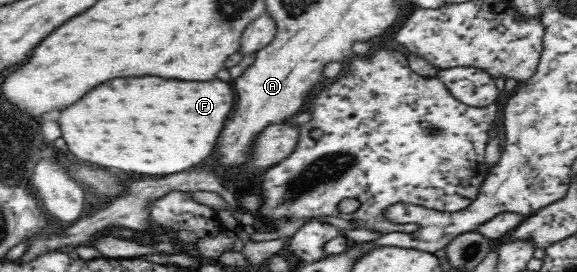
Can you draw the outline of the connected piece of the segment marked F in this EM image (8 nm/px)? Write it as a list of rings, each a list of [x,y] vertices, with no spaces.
[[[158,75],[144,77],[118,77],[94,87],[86,93],[82,101],[64,107],[58,117],[62,129],[62,139],[68,143],[70,153],[84,163],[114,167],[122,171],[134,171],[144,175],[170,175],[186,171],[208,155],[212,155],[216,135],[222,129],[226,115],[234,105],[234,91],[228,83],[206,81],[206,83],[188,83],[180,79],[162,79]]]

